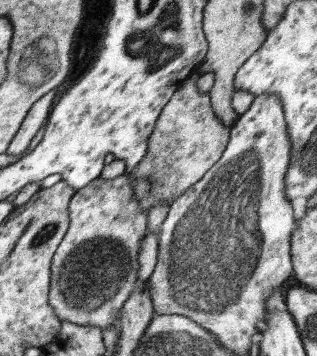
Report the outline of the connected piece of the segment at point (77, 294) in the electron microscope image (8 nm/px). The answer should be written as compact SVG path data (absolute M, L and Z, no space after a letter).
M126 174L110 180L96 178L70 199L69 228L52 257L49 291L50 306L61 321L78 326L98 326L104 331L120 319L123 304L138 286L138 252L148 231L147 214L139 209Z

